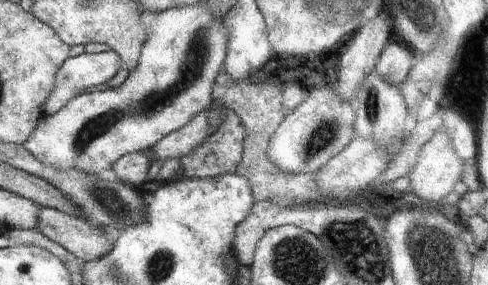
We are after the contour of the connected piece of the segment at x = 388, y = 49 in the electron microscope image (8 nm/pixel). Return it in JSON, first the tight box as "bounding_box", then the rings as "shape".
{"bounding_box":[373,42,414,84],"shape":[[[402,42],[388,44],[382,49],[378,64],[373,68],[382,80],[386,78],[388,84],[402,84],[408,78],[408,72],[412,70],[412,60],[414,55],[408,46]]]}

